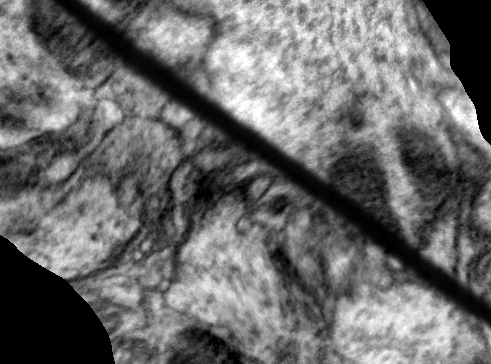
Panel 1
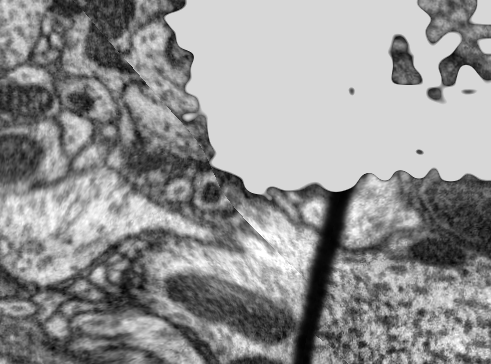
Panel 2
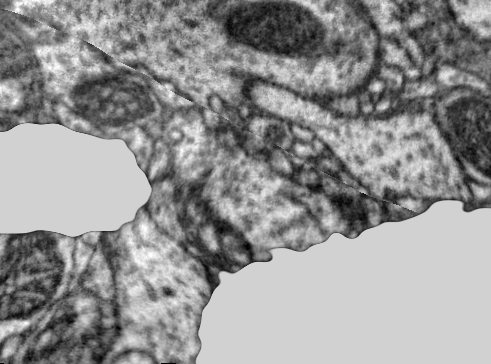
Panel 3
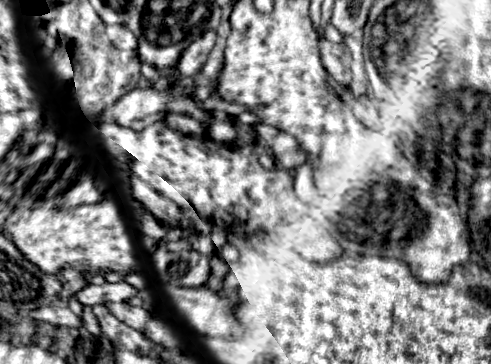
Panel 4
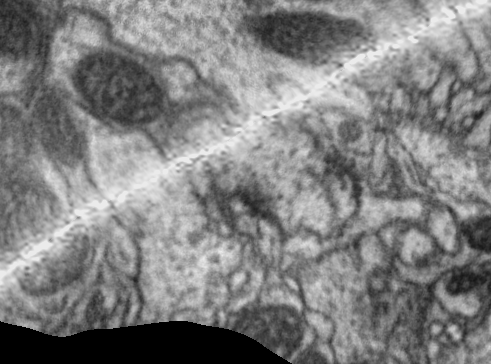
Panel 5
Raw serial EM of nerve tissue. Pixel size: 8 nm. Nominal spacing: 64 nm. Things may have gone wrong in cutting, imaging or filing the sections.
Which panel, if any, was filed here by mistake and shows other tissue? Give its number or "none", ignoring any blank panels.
none

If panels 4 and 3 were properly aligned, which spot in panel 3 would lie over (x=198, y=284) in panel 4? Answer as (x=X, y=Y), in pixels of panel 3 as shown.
(x=259, y=114)

